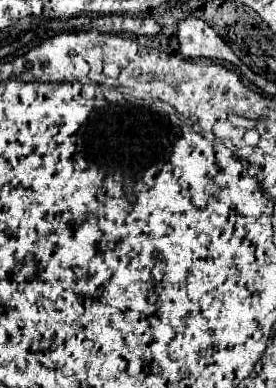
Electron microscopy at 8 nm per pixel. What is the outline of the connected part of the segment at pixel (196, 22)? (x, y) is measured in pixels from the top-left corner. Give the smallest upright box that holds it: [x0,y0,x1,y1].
[178,19,252,75]

